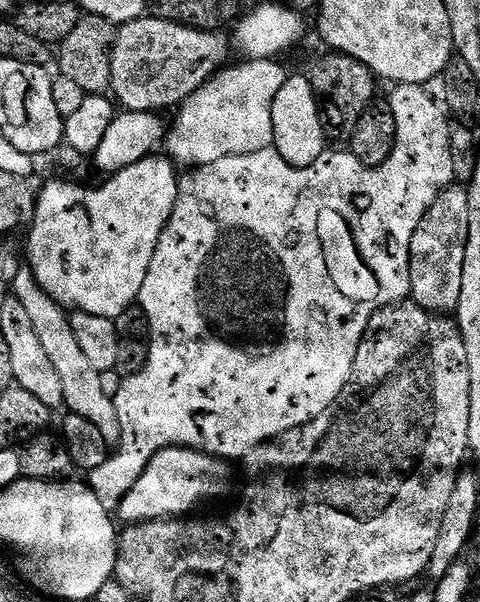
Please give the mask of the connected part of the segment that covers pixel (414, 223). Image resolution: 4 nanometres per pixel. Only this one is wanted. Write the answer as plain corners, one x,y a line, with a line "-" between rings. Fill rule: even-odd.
398,84
391,89
393,92
386,96
387,104
392,107
394,114
394,122
396,123
396,145
390,154
390,158
377,168
367,168
362,162
358,162
358,158
352,155
351,151
332,152
325,151
323,156
320,156
312,163
310,168
295,168
290,166
275,147
263,148
254,154
242,154
241,156
227,156
226,158
218,158
218,162
210,162
201,168
192,168
191,170
179,177
180,193
176,199
176,205
172,211
172,217
168,220
168,224
164,227
162,238
158,242
158,250
154,250
154,262
150,262
150,270
146,274
146,282
142,282
142,290
140,291
140,299
138,307
144,311
148,319
148,331
146,333
146,343
148,346
148,358
144,362
144,367
140,371
135,372
133,376
126,376
121,379
120,389
115,396
116,409
118,410
118,426
120,427
120,442
118,447
109,455
107,462
102,466
98,466
98,470
87,473
86,484
91,488
92,493
98,498
98,502
102,502
102,506
109,514
115,513
119,509
120,504
126,498
126,494
134,486
134,482
138,482
138,478
142,478
142,474
146,470
146,466
154,457
164,448
195,448
198,452
204,452
207,456
217,457
225,462
239,461
250,450
254,450
260,444
266,444
268,441
286,434
290,430
300,428
306,422
310,422
314,418
318,418
318,414
322,414
335,402
338,394
342,394
342,390
346,386
346,382
352,373
354,366
354,358
358,354
358,346
362,342
362,338
368,329
368,323
373,314
376,313
378,305
381,303
380,296
392,296
388,298
408,298
411,297
411,278
410,278
410,242
414,237
416,227
422,222
423,215
426,214
430,206
434,205
435,199
438,198
444,188
448,188
454,184
456,176
456,160
452,157
452,132
448,129
449,117
446,115
445,109
432,101
432,96
427,91
427,87
418,84

